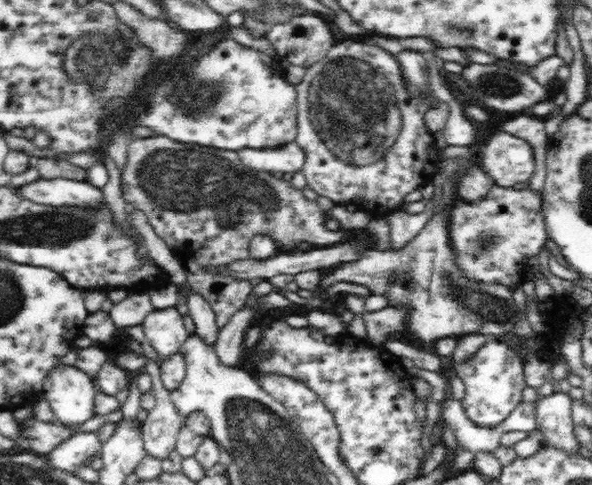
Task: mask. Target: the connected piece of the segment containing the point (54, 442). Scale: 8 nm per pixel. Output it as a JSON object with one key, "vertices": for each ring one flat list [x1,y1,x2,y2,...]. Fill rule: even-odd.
{"vertices":[[35,416,28,423,19,423,18,430,20,436,25,436,30,442,30,449,41,454,50,453,72,435,69,427,61,422,43,422,35,419]]}

